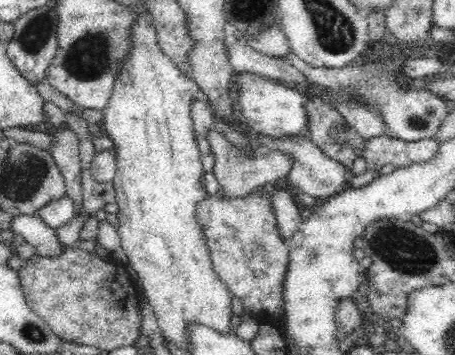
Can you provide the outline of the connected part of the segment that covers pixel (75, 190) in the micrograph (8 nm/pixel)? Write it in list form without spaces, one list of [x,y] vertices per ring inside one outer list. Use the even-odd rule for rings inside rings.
[[[68,125],[63,131],[49,133],[53,139],[53,146],[49,152],[54,157],[63,178],[65,178],[66,194],[75,204],[75,216],[83,214],[83,185],[81,184],[81,166],[79,164],[79,139]]]

